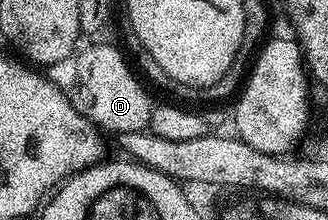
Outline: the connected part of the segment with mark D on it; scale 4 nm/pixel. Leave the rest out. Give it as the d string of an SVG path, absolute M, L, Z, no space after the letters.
M94 43L81 51L82 48L73 60L72 102L75 109L89 123L103 132L114 131L115 136L147 130L150 125L152 100L149 93L142 88L143 80L136 74L135 68L126 64L121 49L110 43Z

